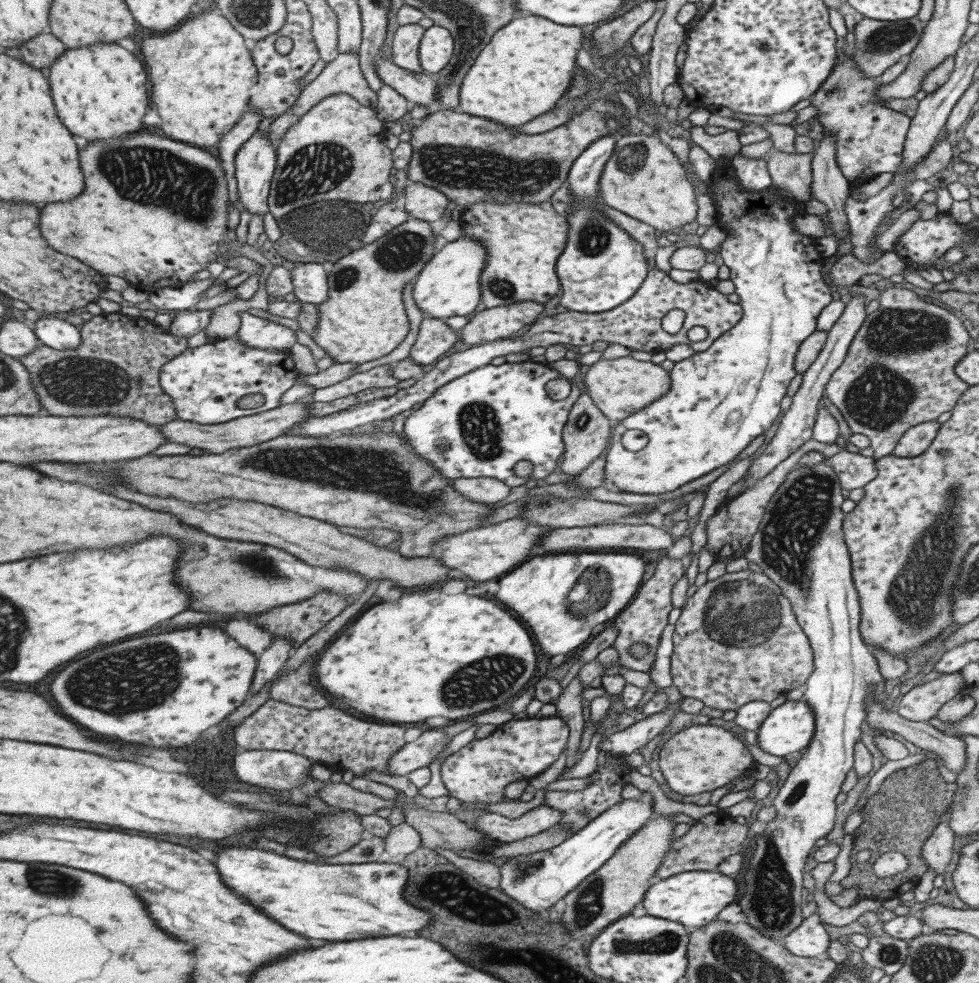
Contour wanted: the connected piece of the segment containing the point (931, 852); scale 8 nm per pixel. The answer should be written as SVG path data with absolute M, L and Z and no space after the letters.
M950 805L947 812L941 817L940 823L933 829L931 835L920 848L919 855L927 868L935 874L942 874L951 860L953 850L953 831L948 827Z

